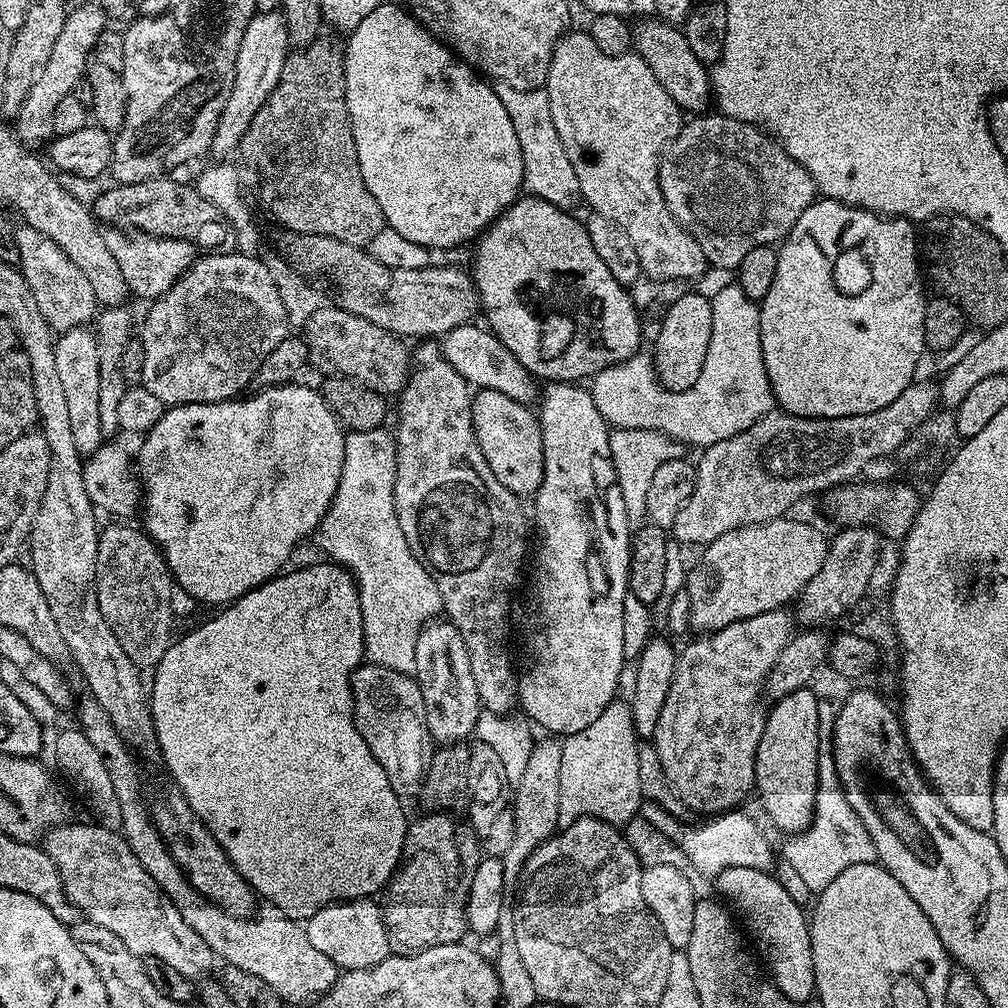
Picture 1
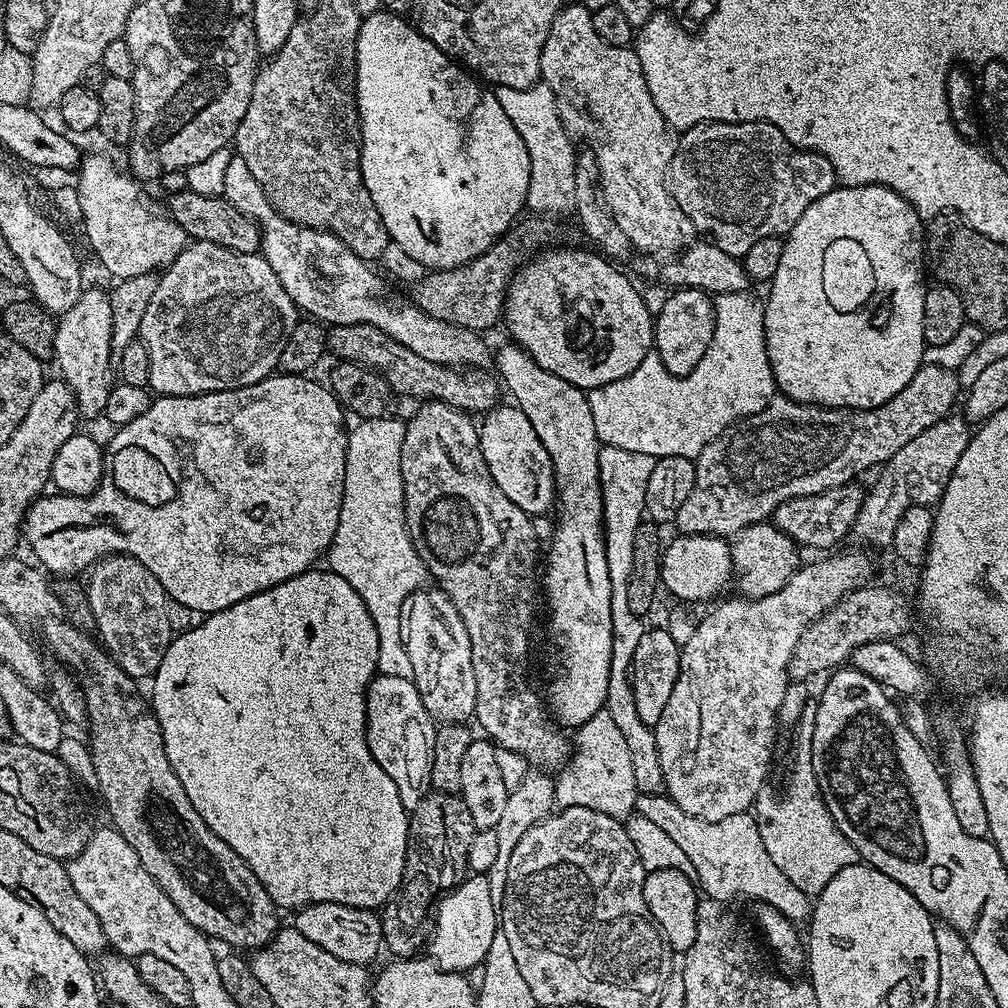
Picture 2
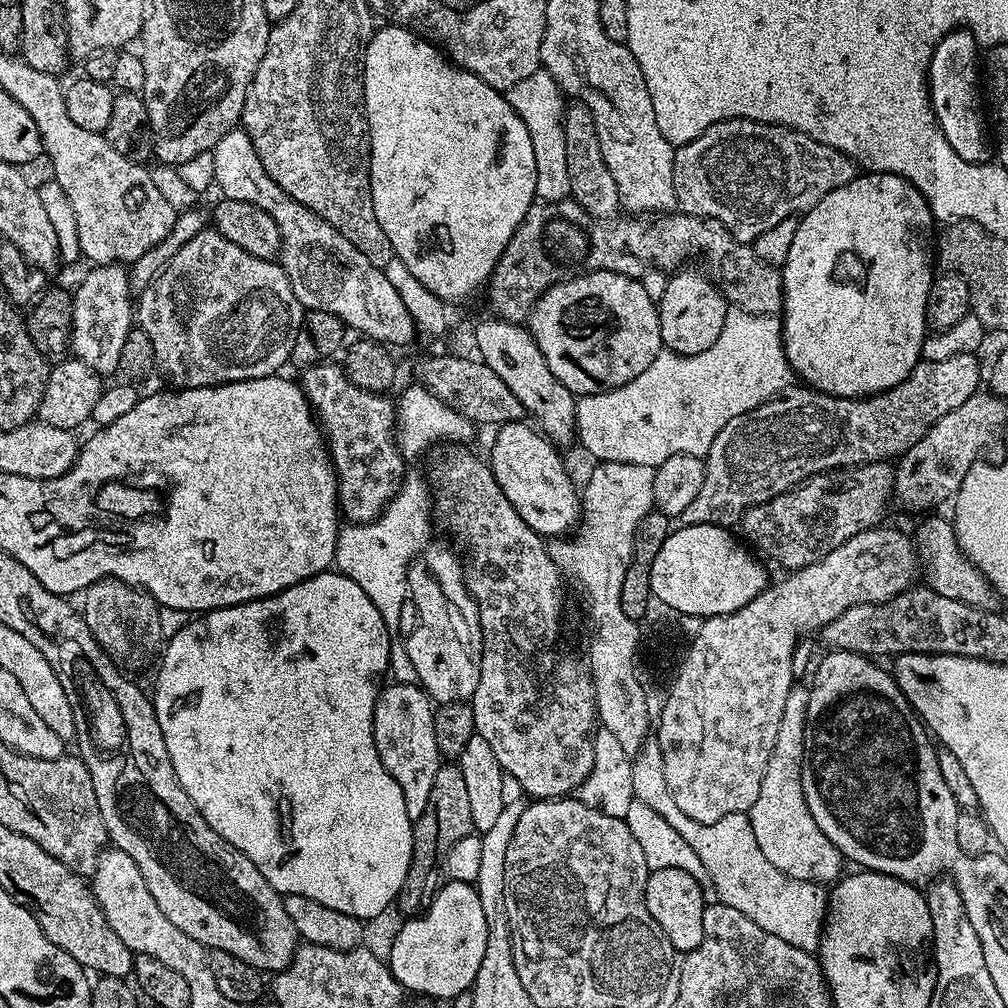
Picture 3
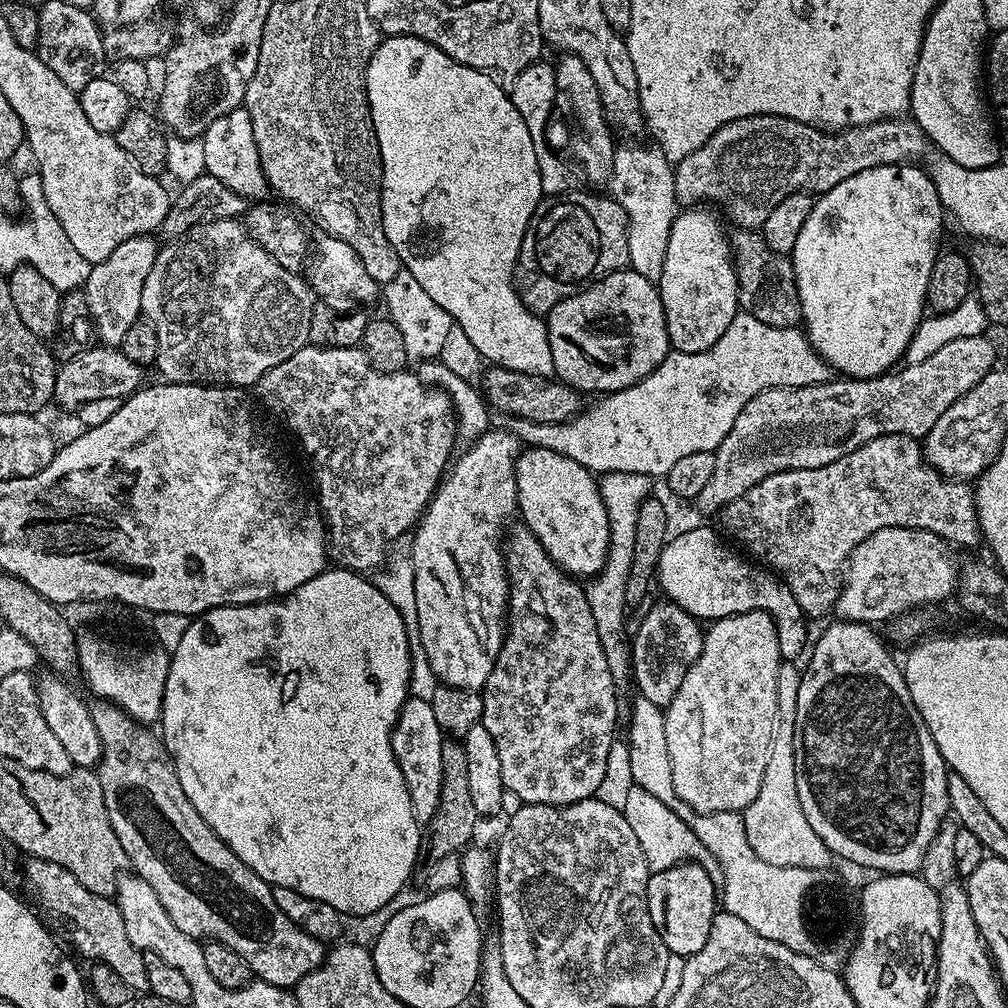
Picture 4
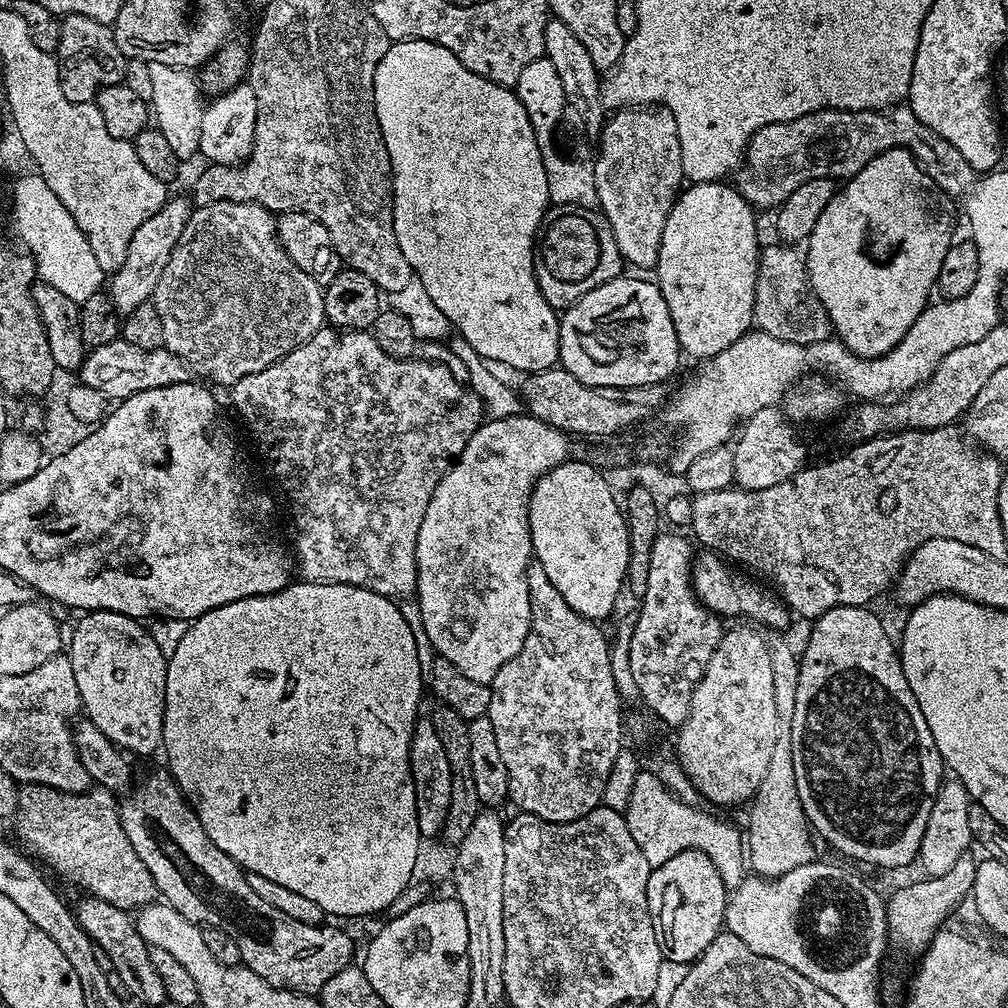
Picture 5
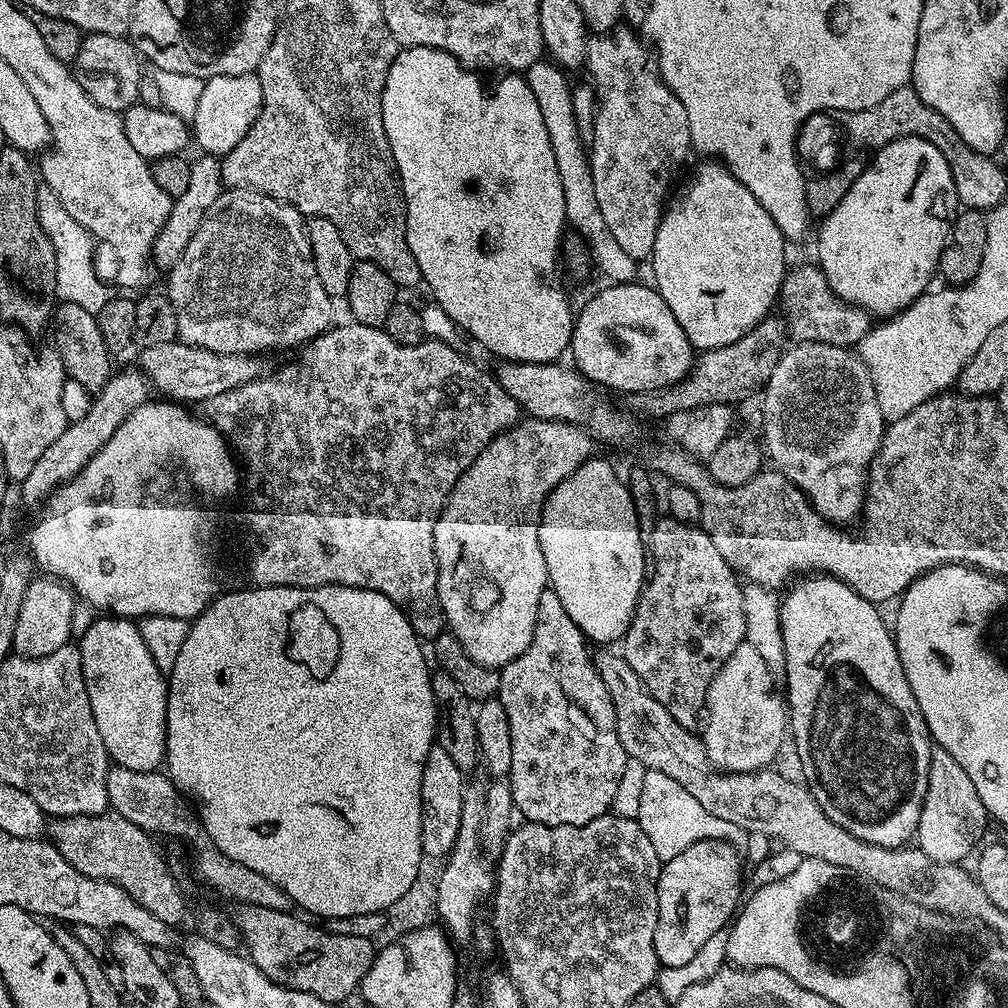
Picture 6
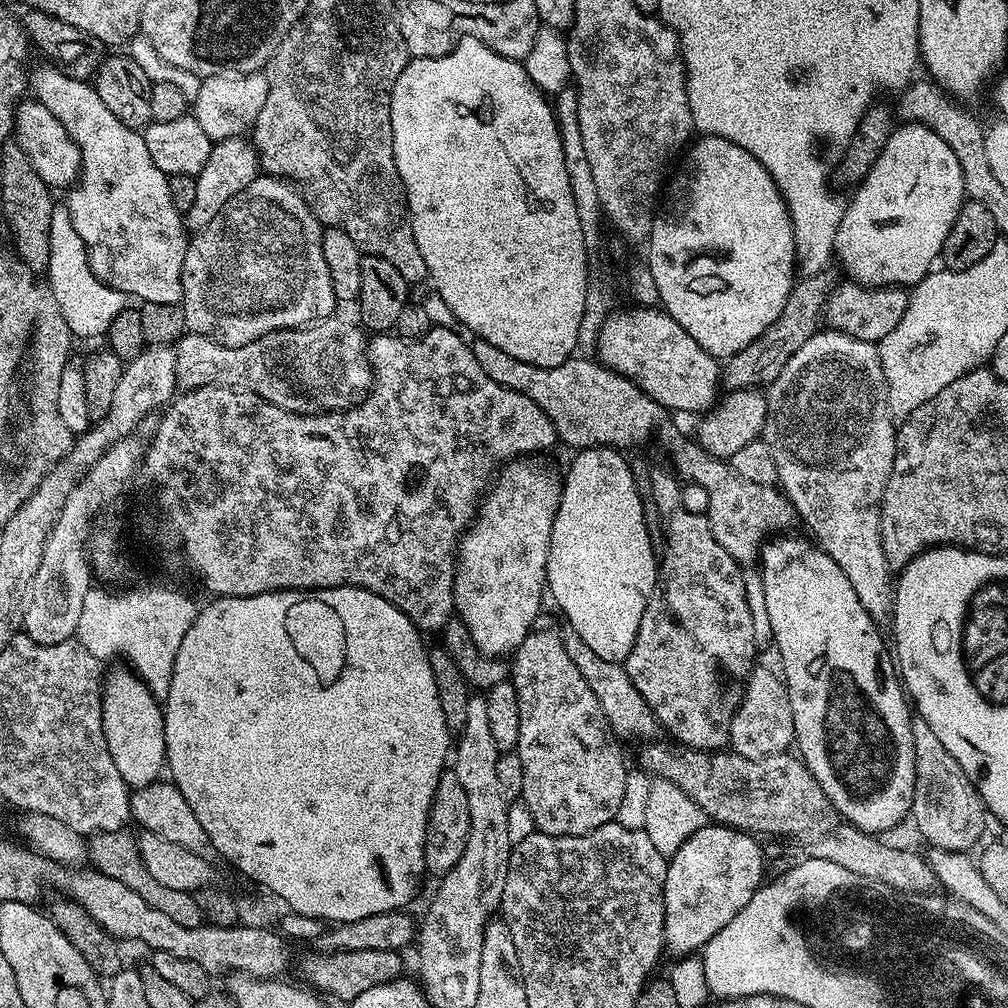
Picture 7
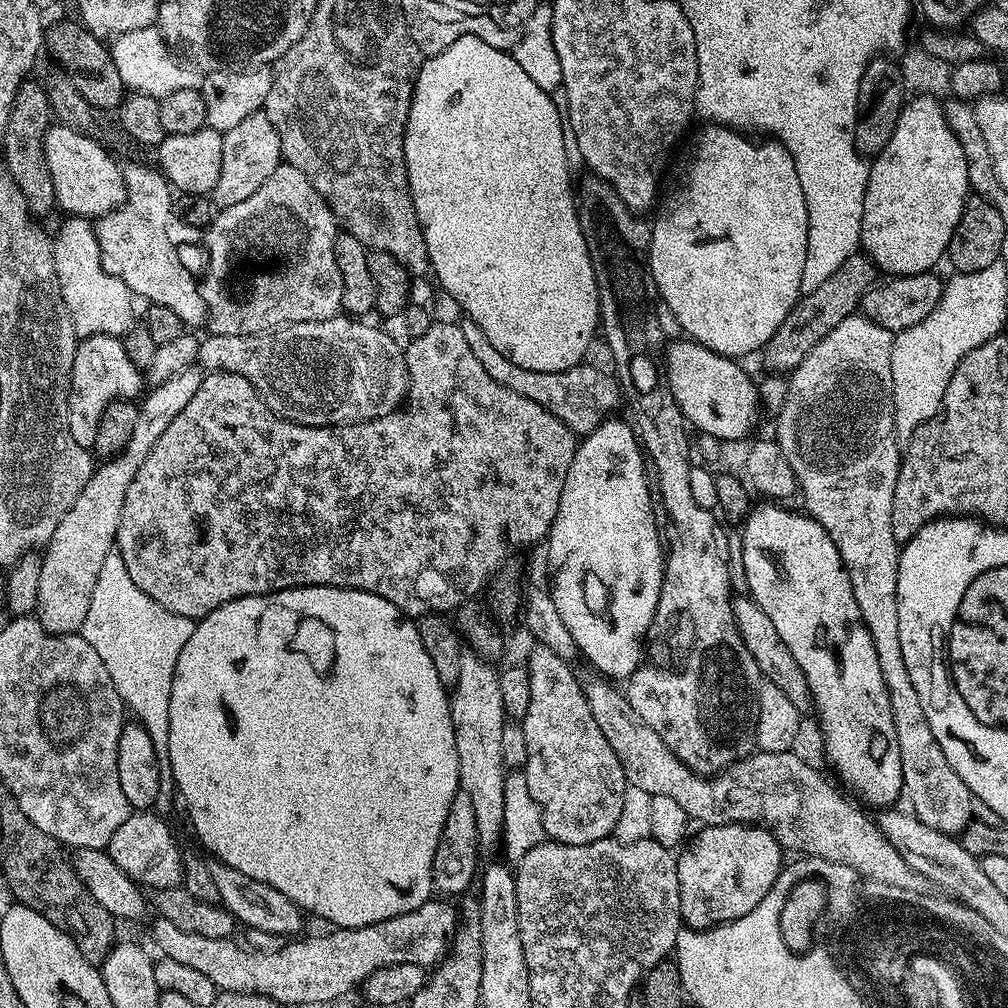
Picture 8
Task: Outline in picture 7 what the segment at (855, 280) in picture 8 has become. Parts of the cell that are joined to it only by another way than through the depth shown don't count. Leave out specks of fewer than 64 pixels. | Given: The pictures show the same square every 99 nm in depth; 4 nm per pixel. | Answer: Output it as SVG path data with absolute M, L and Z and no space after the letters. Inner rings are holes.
M827 268L812 277L801 277L789 292L780 316L758 338L725 361L722 380L726 386L729 385L729 389L744 389L771 384L782 372L786 362L794 356L795 351L815 332L819 331L827 298L838 282L833 270L835 269Z

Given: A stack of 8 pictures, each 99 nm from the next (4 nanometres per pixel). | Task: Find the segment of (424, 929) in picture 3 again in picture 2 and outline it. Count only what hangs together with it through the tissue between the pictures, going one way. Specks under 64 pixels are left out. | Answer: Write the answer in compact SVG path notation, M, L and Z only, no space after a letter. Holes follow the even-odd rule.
M473 873L465 877L451 892L441 897L436 906L434 930L426 950L441 969L463 973L483 963L494 934L499 931L498 906L496 898L490 894L490 884L485 873Z

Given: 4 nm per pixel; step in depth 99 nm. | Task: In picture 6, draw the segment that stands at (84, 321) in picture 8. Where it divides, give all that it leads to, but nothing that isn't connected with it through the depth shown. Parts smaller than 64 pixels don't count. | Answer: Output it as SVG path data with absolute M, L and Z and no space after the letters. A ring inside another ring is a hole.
M40 186L37 190L37 218L41 222L42 230L52 239L57 254L63 303L82 306L82 310L93 314L100 312L102 306L112 300L114 292L110 284L100 280L95 272L94 239L91 233L66 212L66 206L62 206L62 202L58 202L56 195L46 186Z

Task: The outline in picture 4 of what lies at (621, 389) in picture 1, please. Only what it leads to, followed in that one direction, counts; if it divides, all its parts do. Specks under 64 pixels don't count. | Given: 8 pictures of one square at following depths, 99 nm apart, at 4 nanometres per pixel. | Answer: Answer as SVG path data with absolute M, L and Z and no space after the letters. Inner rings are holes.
M737 312L722 338L702 353L669 351L668 356L646 378L634 386L601 395L597 404L576 412L571 419L560 424L535 424L510 416L506 420L507 431L517 441L534 448L554 450L566 458L574 458L593 474L629 472L649 478L666 474L680 458L697 454L698 451L715 453L716 448L730 434L734 418L742 414L746 402L762 390L771 388L801 388L811 384L824 384L833 379L834 368L812 348L807 336L799 327L779 328L758 322L748 312Z

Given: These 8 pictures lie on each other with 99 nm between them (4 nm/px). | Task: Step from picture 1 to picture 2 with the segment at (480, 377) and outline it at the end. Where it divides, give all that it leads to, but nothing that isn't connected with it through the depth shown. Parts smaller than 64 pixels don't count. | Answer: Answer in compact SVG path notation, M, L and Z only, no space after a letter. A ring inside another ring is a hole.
M233 155L230 166L226 166L223 186L222 196L260 228L259 251L264 260L270 262L270 270L274 270L278 282L282 282L282 290L290 294L301 313L325 326L364 323L377 327L407 349L414 350L419 357L442 366L461 370L489 367L490 352L488 356L488 344L481 333L442 322L426 314L414 302L399 304L388 296L380 296L384 288L372 269L375 267L350 250L334 233L295 224L278 214L270 198L266 198L266 190L258 186L240 156Z

